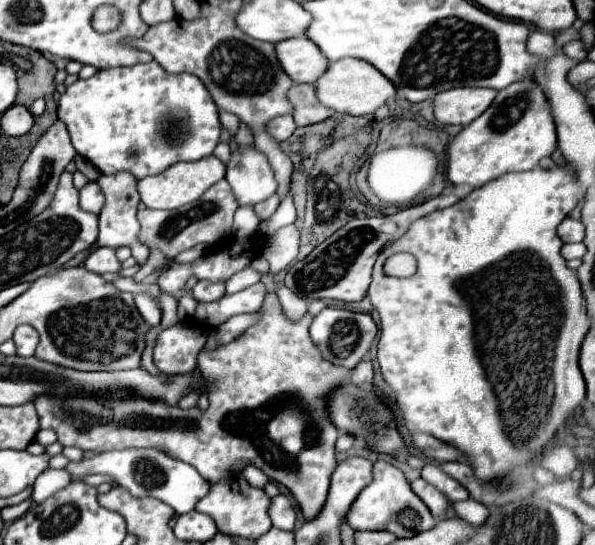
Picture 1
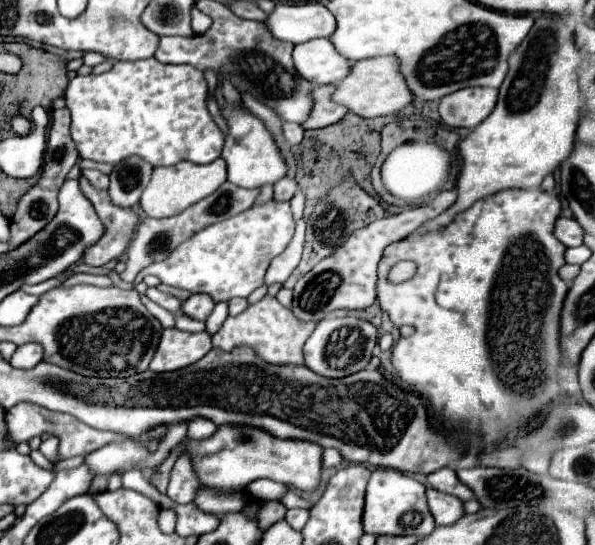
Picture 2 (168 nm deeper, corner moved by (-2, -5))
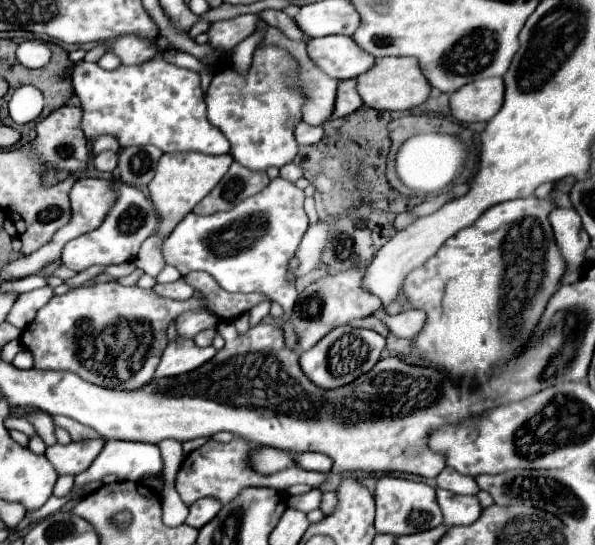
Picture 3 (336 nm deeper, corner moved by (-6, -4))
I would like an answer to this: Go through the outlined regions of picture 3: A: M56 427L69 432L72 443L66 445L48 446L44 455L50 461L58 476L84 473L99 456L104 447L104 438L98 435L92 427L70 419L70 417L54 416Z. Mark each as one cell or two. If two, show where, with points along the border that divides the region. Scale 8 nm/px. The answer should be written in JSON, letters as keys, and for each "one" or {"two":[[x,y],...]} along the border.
{"A":{"two":[[101,438],[96,437],[72,442]]}}

